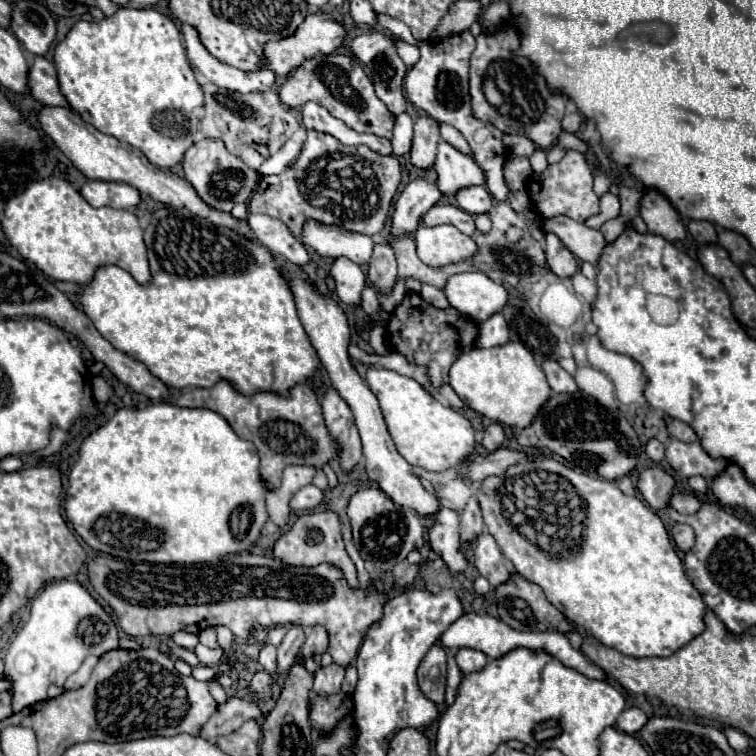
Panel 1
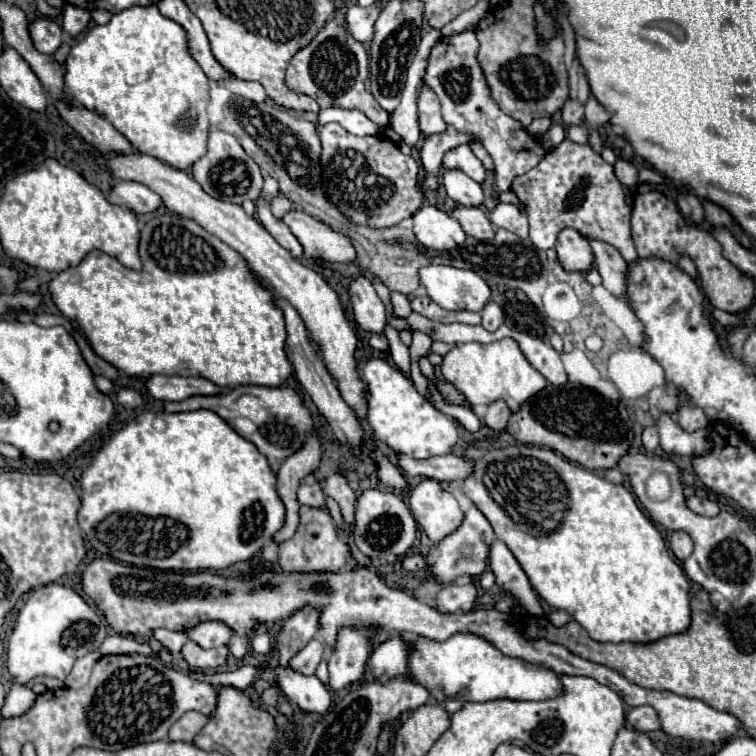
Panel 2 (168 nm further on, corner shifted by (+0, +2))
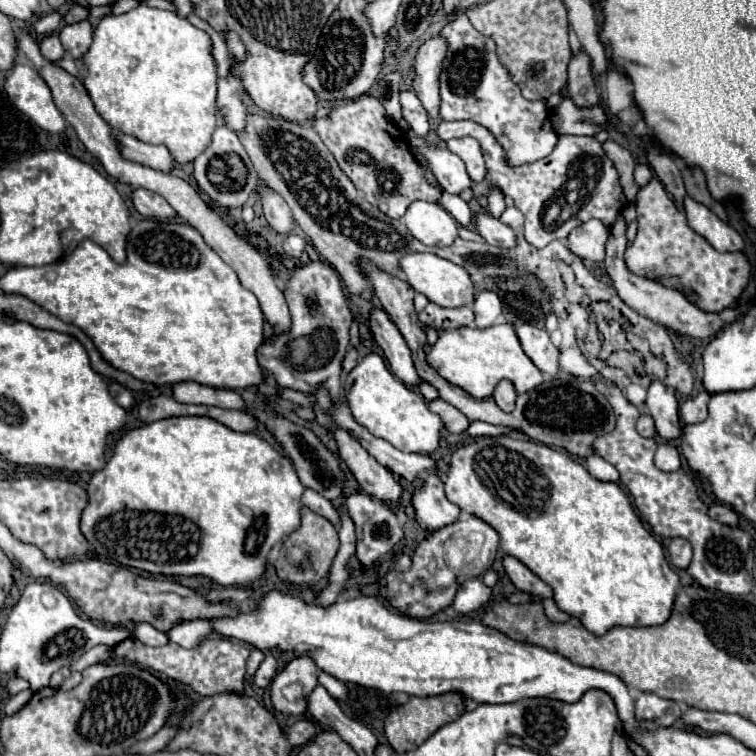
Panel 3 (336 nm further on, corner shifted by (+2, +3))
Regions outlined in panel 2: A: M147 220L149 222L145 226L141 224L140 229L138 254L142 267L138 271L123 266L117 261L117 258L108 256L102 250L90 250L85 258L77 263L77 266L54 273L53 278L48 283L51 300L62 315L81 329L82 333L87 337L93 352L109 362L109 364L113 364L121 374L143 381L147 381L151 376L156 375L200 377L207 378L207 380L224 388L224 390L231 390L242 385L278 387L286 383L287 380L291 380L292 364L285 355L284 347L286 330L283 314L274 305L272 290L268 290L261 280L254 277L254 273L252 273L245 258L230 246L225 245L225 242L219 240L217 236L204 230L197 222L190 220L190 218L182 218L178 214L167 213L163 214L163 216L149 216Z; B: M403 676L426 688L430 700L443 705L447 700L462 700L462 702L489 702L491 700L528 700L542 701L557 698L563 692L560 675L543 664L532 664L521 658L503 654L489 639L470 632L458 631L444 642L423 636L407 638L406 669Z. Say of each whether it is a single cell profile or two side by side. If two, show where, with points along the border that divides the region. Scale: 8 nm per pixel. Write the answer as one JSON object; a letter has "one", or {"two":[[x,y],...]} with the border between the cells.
{"A":"one","B":"one"}

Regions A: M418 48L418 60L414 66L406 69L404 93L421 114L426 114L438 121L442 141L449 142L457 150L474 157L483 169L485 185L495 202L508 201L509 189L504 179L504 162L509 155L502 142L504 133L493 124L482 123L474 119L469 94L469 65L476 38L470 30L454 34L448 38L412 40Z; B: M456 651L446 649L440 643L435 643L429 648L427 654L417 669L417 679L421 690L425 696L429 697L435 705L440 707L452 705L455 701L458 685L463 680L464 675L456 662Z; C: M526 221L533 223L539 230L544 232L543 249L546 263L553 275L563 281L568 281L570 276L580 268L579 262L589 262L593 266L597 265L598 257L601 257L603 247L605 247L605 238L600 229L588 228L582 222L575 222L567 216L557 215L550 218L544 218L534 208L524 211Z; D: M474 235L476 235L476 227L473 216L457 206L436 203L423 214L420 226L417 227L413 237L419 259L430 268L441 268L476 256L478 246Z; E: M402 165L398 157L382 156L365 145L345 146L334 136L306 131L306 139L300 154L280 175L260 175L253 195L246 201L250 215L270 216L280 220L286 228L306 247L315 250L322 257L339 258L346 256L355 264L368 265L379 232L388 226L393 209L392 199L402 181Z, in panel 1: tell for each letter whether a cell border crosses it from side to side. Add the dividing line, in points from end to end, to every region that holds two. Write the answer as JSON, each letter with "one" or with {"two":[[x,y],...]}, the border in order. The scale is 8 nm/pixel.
{"A":{"two":[[438,122],[442,121],[452,125],[464,137],[472,155]]},"B":{"two":[[446,649],[446,677],[445,705]]},"C":{"two":[[545,235],[552,232],[579,261]]},"D":{"two":[[420,225],[431,226],[451,223],[473,237]]},"E":{"two":[[376,238],[365,233],[351,231],[343,227],[311,219],[303,227],[302,239]]}}

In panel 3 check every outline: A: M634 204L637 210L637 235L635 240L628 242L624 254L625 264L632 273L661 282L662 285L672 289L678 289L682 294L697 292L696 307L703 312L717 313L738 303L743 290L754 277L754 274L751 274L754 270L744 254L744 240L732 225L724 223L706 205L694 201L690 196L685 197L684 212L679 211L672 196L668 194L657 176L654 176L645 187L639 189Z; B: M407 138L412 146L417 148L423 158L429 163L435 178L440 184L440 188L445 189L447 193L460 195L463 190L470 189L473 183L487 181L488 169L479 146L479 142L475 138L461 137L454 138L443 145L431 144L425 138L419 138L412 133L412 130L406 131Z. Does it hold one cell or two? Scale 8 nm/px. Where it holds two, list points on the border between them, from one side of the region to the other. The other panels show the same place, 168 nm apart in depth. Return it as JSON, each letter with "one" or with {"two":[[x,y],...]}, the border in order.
{"A":{"two":[[685,212],[688,224],[717,250],[721,252],[743,252]]},"B":{"two":[[445,143],[462,161],[466,173],[474,182]]}}

